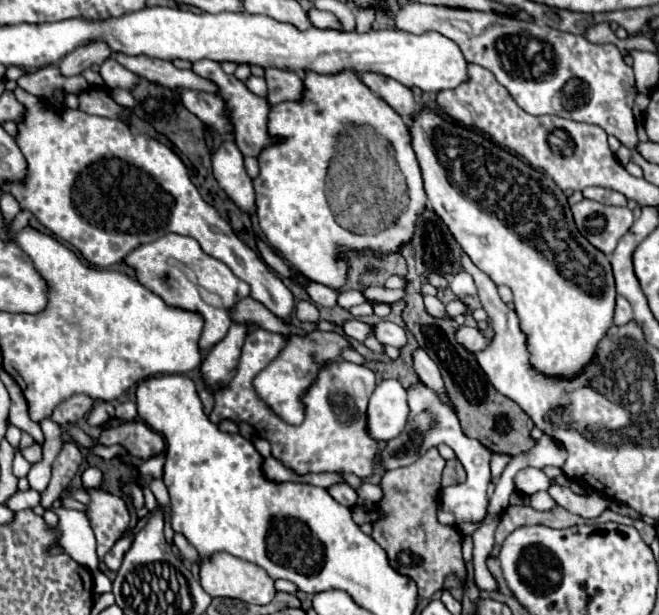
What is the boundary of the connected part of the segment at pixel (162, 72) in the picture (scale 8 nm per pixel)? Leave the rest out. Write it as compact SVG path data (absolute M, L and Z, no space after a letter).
M115 54L113 58L121 66L131 70L133 74L137 74L145 80L151 80L151 82L159 82L161 86L171 88L171 90L189 88L189 90L217 92L213 82L199 78L191 70L179 70L167 60L159 60L159 58L123 58L123 54Z

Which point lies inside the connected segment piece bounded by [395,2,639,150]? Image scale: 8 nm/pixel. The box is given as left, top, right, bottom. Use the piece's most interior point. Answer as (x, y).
(547, 71)

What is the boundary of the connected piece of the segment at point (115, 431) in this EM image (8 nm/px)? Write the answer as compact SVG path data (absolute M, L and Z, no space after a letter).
M121 422L115 428L105 428L99 436L99 444L123 444L131 456L141 460L157 456L165 450L163 436L143 422Z

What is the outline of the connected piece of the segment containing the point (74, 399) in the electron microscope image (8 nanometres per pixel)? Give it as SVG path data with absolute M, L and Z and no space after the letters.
M77 394L77 396L71 396L69 400L61 402L61 404L55 408L51 420L55 420L55 422L61 424L61 426L77 424L77 420L85 418L91 408L93 408L93 398L87 396L87 394Z

